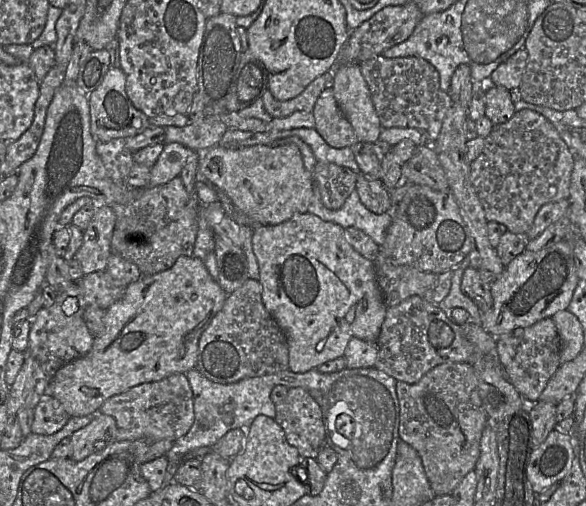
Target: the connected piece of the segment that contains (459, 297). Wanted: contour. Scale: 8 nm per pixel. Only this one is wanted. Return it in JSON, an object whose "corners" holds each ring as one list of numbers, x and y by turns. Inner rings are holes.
{"corners":[[468,255,459,266,453,269,450,291,438,306,447,312,450,312,454,308,463,308,469,313,473,323,481,324,481,312,479,307,461,290,462,276,464,270,469,267,469,264,470,260]]}

